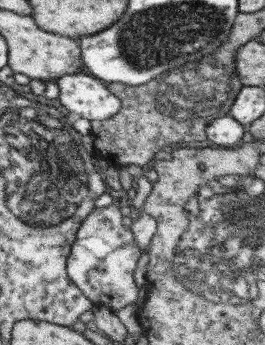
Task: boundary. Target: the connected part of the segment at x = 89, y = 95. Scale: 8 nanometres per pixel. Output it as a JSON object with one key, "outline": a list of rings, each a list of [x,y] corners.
{"outline":[[[88,72],[64,76],[58,82],[60,100],[68,110],[90,120],[106,121],[120,110],[120,100],[106,83]]]}

